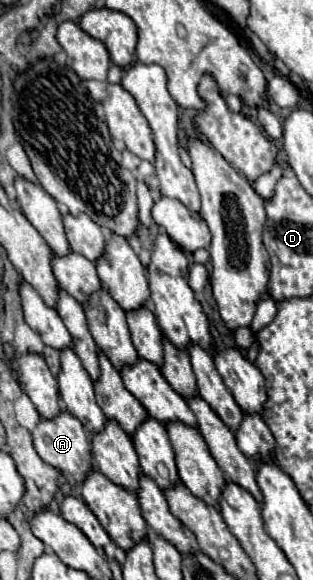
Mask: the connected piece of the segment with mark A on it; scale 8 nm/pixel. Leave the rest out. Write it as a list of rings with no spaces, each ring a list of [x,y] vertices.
[[[64,411],[56,419],[40,419],[36,429],[32,431],[32,437],[34,437],[34,447],[36,447],[38,455],[42,457],[42,461],[46,461],[48,465],[52,465],[58,471],[70,473],[76,479],[76,483],[82,483],[86,479],[86,475],[94,469],[90,437],[86,437],[82,423],[74,415]]]

